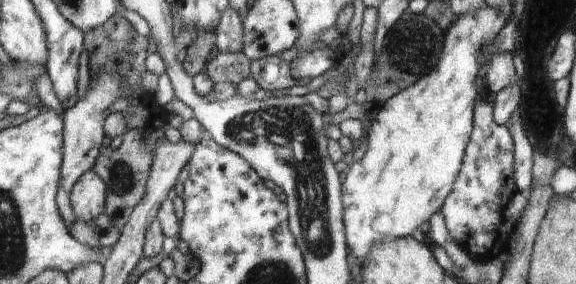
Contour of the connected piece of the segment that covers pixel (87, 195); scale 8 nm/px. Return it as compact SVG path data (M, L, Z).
M87 171L71 191L71 206L75 216L86 223L106 209L107 184L95 171Z

